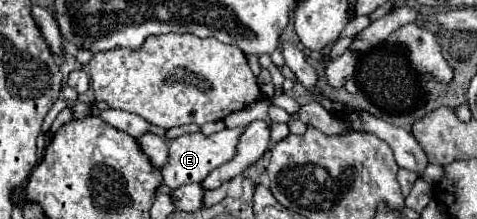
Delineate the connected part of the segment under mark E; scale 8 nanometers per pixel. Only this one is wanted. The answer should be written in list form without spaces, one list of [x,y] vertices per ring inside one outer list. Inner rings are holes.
[[[235,127],[235,129],[223,129],[209,137],[205,137],[203,133],[193,133],[193,135],[171,139],[169,141],[169,161],[161,167],[163,183],[169,185],[171,189],[183,187],[187,183],[201,183],[207,177],[207,173],[211,173],[213,169],[217,169],[219,165],[235,157],[235,149],[239,145],[241,135],[243,135],[243,127]]]

